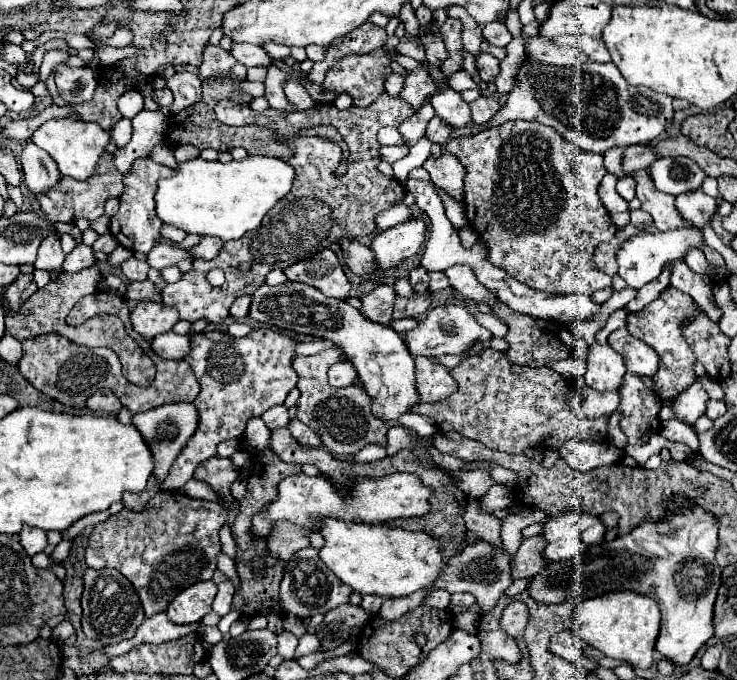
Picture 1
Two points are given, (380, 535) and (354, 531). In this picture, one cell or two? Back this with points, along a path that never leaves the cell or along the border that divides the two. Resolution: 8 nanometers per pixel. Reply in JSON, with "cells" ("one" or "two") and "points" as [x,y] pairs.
{"cells":"one","points":[[367,536]]}

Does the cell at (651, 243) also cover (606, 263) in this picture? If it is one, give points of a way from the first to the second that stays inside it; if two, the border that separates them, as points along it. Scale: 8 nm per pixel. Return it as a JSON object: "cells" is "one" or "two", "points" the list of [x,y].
{"cells":"two","points":[[617,274],[617,250],[620,250],[621,244],[625,242],[627,238],[632,238],[634,235],[637,234],[642,234],[642,231]]}

